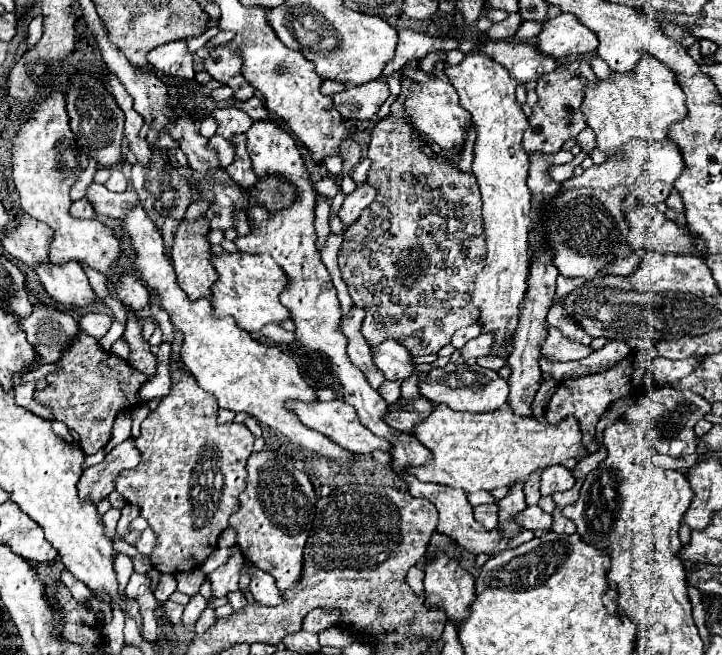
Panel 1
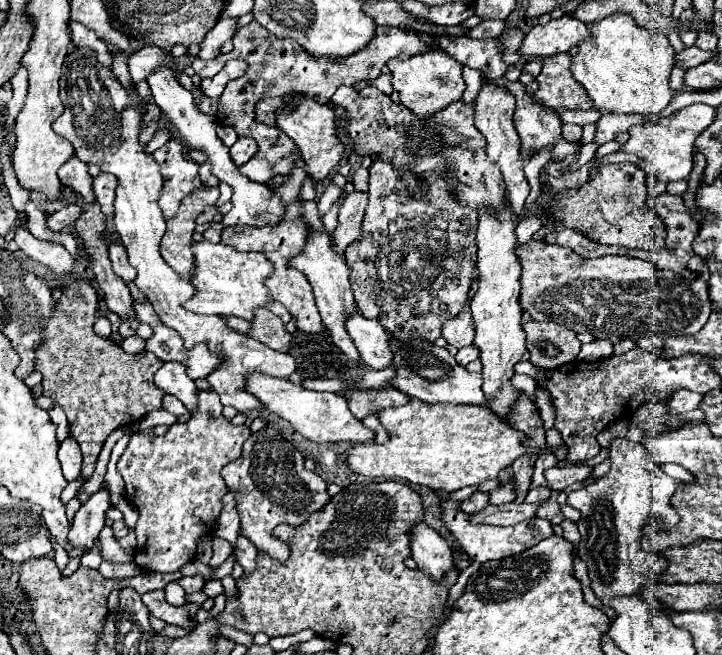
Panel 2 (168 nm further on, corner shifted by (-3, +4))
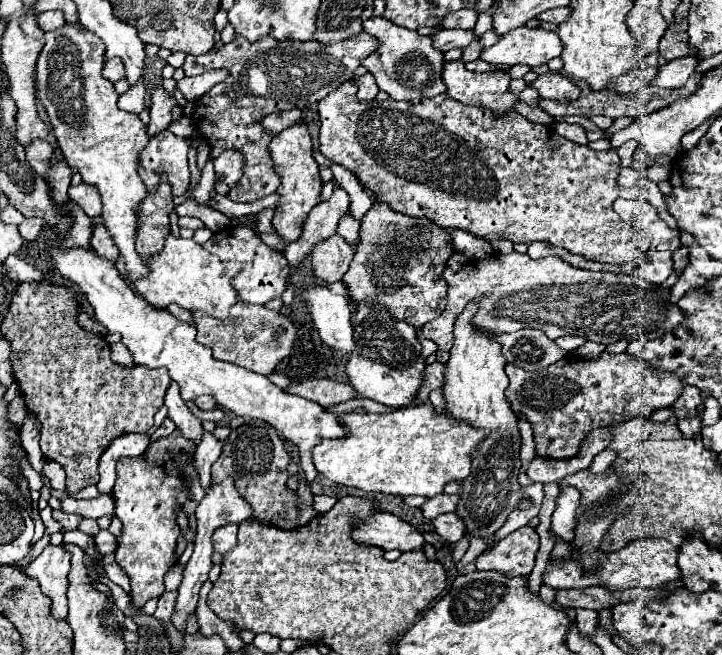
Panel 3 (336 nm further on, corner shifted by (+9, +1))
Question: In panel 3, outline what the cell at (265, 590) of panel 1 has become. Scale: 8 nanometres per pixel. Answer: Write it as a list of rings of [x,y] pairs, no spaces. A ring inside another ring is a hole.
[[[226,524],[224,528],[218,528],[212,536],[214,542],[214,550],[220,552],[222,556],[228,554],[234,546],[236,546],[236,534],[238,534],[238,524]]]

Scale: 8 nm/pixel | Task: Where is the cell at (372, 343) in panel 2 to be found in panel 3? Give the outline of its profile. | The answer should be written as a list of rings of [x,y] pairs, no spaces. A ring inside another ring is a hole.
[[[308,288],[304,300],[310,308],[312,320],[320,332],[320,338],[332,350],[352,354],[356,348],[352,312],[346,296],[334,296],[328,288]]]

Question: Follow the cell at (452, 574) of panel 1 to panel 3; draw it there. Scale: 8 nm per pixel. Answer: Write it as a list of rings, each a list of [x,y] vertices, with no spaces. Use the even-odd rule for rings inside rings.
[[[380,512],[360,522],[358,528],[354,528],[354,540],[362,544],[380,546],[384,550],[400,552],[424,548],[424,536],[412,524],[390,512]]]

